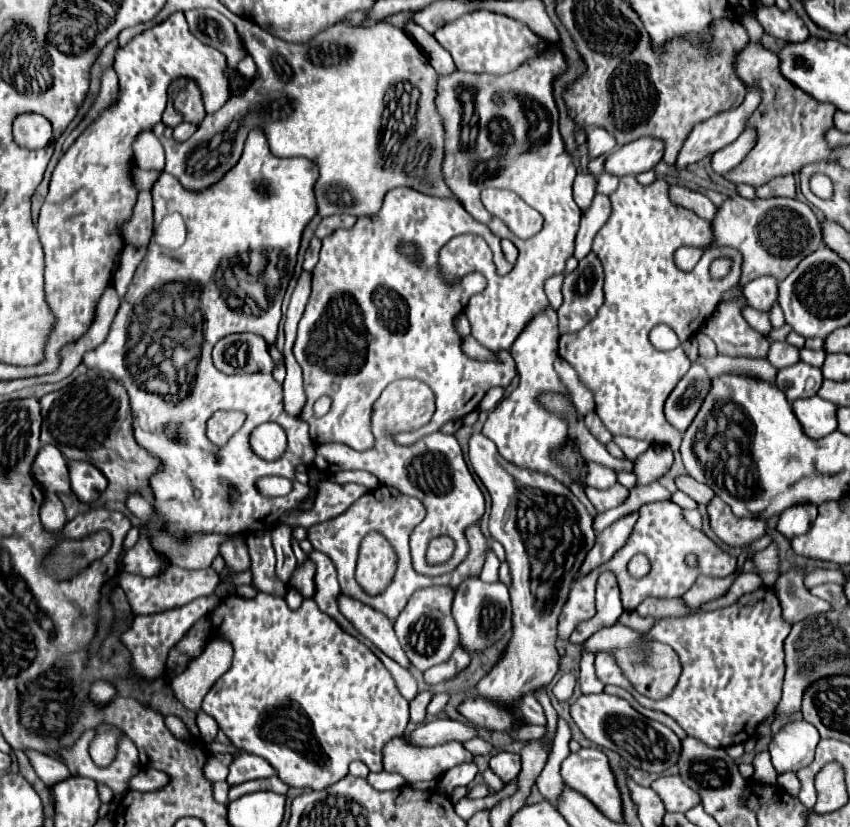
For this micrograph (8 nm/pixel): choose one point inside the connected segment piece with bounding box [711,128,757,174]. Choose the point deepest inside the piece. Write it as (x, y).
(730, 156)

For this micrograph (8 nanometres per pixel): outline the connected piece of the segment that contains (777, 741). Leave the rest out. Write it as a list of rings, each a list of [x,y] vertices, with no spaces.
[[[789,720],[777,734],[773,734],[769,744],[769,754],[775,770],[801,770],[813,762],[815,746],[819,742],[819,732],[813,724],[805,720]]]

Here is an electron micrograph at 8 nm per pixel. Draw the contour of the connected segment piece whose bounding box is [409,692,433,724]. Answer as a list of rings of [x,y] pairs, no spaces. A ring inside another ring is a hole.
[[[421,692],[421,694],[417,694],[415,700],[411,700],[411,704],[409,704],[411,706],[411,722],[421,724],[425,720],[425,708],[431,698],[433,698],[431,692]]]

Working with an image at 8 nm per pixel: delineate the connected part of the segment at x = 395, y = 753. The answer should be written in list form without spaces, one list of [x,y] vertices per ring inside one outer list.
[[[399,736],[399,738],[393,738],[391,742],[387,742],[387,746],[383,746],[383,768],[387,772],[401,774],[407,782],[437,780],[447,770],[451,770],[453,766],[465,764],[465,762],[473,762],[473,754],[467,752],[461,742],[447,742],[447,744],[441,744],[441,746],[423,748],[423,746],[415,746],[413,742],[409,742],[407,736]]]

